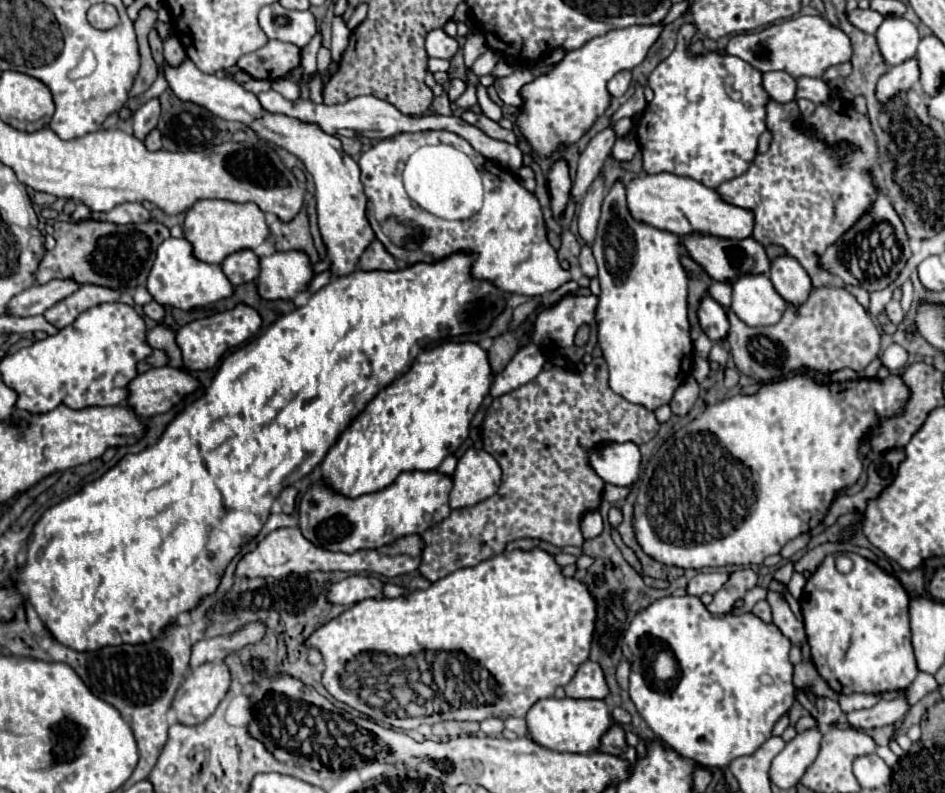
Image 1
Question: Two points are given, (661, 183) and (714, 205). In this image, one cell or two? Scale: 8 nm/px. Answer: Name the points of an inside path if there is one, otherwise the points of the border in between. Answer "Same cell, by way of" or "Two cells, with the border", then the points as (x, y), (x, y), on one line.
Same cell, by way of (708, 200)

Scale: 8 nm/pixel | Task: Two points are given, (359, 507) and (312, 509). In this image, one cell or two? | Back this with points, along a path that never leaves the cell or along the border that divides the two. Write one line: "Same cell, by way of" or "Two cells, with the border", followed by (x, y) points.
Same cell, by way of (334, 509)

